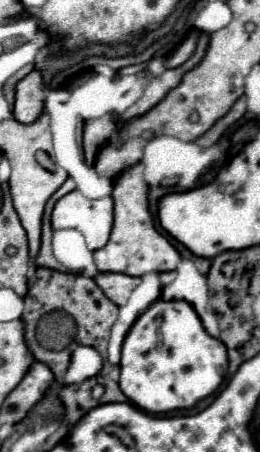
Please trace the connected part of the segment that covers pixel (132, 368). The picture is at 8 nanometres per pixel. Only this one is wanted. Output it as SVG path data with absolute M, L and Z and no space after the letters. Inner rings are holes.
M155 301L129 329L121 355L121 391L147 413L191 409L221 385L229 367L227 347L211 337L185 301Z

